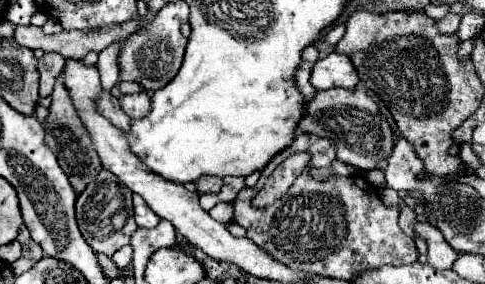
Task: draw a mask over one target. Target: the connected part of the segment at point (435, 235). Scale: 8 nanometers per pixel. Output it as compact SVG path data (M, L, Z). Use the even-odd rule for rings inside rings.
M417 222L415 224L415 230L427 240L427 246L429 246L429 264L433 268L451 268L453 262L457 260L457 252L447 244L447 240L441 236L441 232L437 232L437 228L433 228L431 224L425 224L425 222Z

